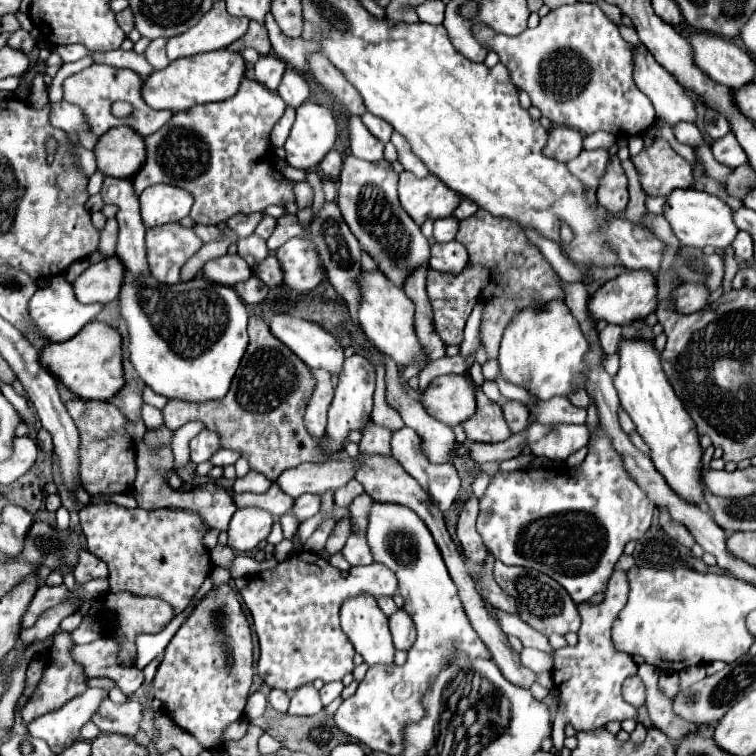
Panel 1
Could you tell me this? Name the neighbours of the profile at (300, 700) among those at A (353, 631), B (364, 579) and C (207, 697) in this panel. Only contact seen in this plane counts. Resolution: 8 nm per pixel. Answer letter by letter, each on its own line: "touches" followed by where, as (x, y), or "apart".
A: apart
B: touches (301, 686)
C: apart

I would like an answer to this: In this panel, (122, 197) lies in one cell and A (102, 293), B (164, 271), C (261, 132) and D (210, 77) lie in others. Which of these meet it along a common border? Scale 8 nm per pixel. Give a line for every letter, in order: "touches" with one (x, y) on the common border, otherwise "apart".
A: touches (120, 261)
B: touches (145, 252)
C: touches (133, 188)
D: apart

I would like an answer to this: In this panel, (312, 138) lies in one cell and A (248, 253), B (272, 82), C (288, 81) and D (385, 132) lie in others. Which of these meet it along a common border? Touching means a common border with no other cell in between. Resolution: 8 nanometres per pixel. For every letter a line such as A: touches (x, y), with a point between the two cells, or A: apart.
A: apart
B: apart
C: touches (303, 102)
D: apart

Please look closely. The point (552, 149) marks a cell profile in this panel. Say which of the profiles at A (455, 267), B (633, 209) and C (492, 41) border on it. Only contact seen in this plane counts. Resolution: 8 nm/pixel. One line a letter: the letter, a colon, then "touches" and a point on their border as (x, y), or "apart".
A: apart
B: apart
C: touches (569, 127)

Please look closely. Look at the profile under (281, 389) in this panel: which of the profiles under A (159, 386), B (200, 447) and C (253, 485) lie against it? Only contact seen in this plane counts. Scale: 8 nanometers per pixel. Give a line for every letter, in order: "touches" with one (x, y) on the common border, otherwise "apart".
A: touches (232, 377)
B: touches (215, 435)
C: touches (262, 474)

